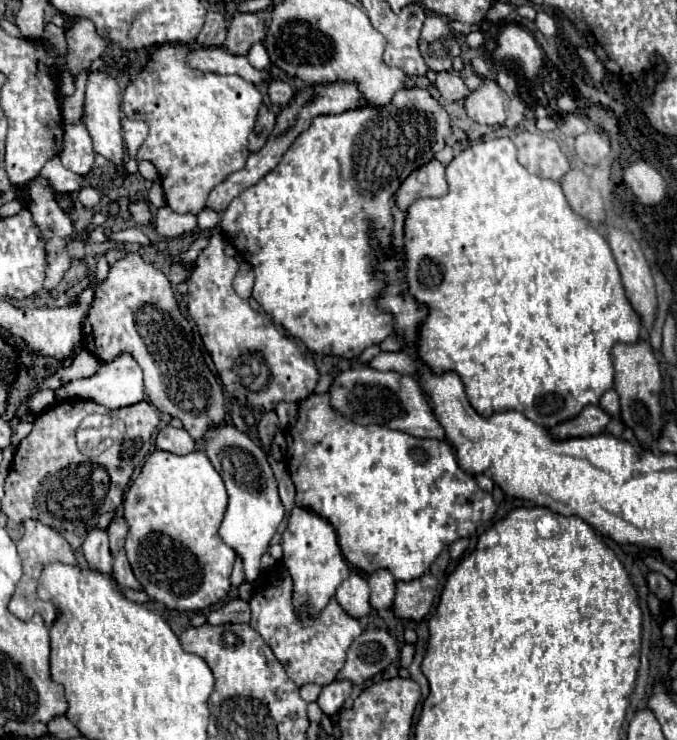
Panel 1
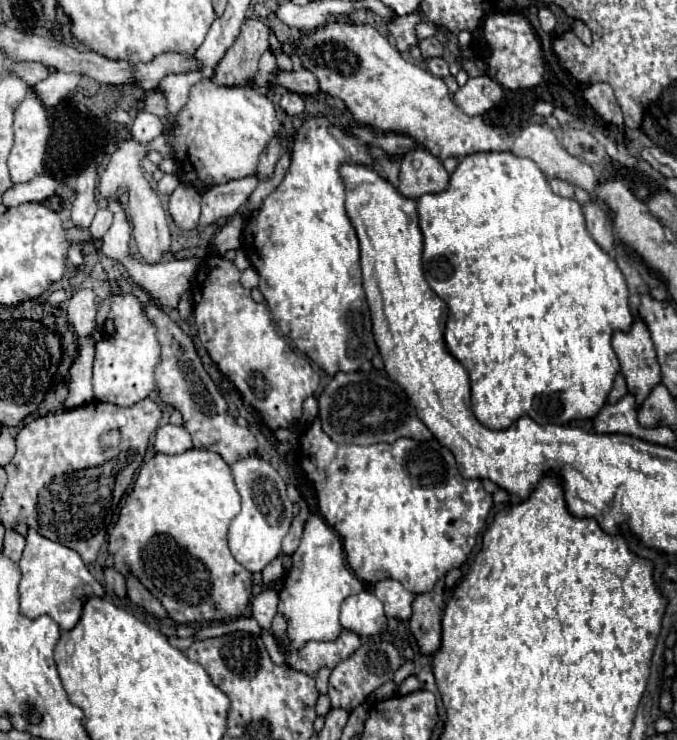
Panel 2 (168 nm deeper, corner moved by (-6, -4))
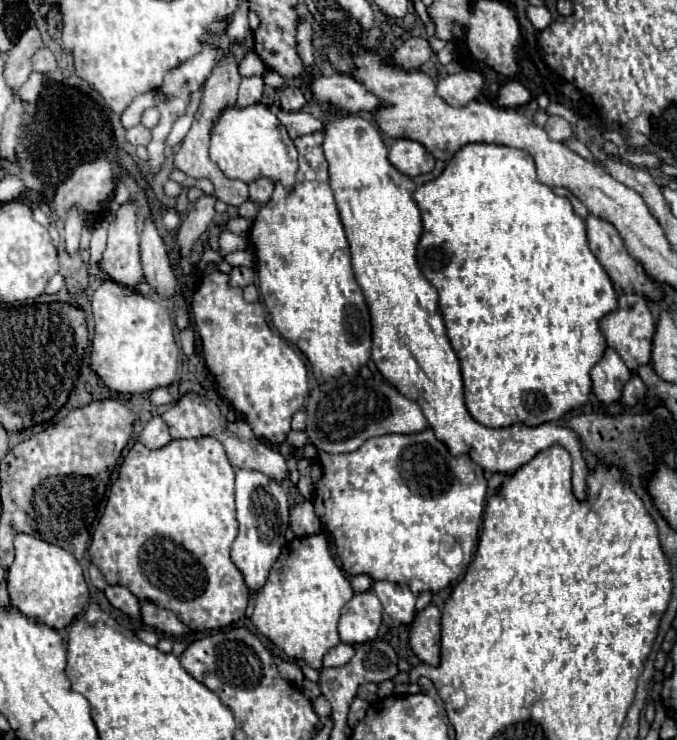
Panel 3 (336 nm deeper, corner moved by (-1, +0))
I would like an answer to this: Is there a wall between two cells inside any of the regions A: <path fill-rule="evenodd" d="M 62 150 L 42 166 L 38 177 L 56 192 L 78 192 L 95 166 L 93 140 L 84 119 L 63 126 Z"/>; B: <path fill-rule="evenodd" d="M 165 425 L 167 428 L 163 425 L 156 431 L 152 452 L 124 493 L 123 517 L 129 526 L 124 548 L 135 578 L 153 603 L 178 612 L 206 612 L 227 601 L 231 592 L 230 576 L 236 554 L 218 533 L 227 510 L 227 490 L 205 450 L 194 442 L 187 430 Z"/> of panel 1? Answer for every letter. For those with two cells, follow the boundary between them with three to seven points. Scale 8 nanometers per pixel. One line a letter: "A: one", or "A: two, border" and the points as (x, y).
A: two, border (60, 155), (59, 159), (66, 167), (75, 173), (79, 173), (85, 179)
B: two, border (198, 445), (194, 450), (184, 454), (153, 449)

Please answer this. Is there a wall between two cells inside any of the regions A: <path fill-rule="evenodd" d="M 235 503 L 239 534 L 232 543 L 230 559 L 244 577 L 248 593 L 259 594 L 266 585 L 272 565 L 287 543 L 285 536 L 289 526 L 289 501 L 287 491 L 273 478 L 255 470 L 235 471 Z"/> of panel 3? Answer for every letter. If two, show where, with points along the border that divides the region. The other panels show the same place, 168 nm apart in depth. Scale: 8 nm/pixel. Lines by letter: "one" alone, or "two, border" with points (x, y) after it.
A: one

